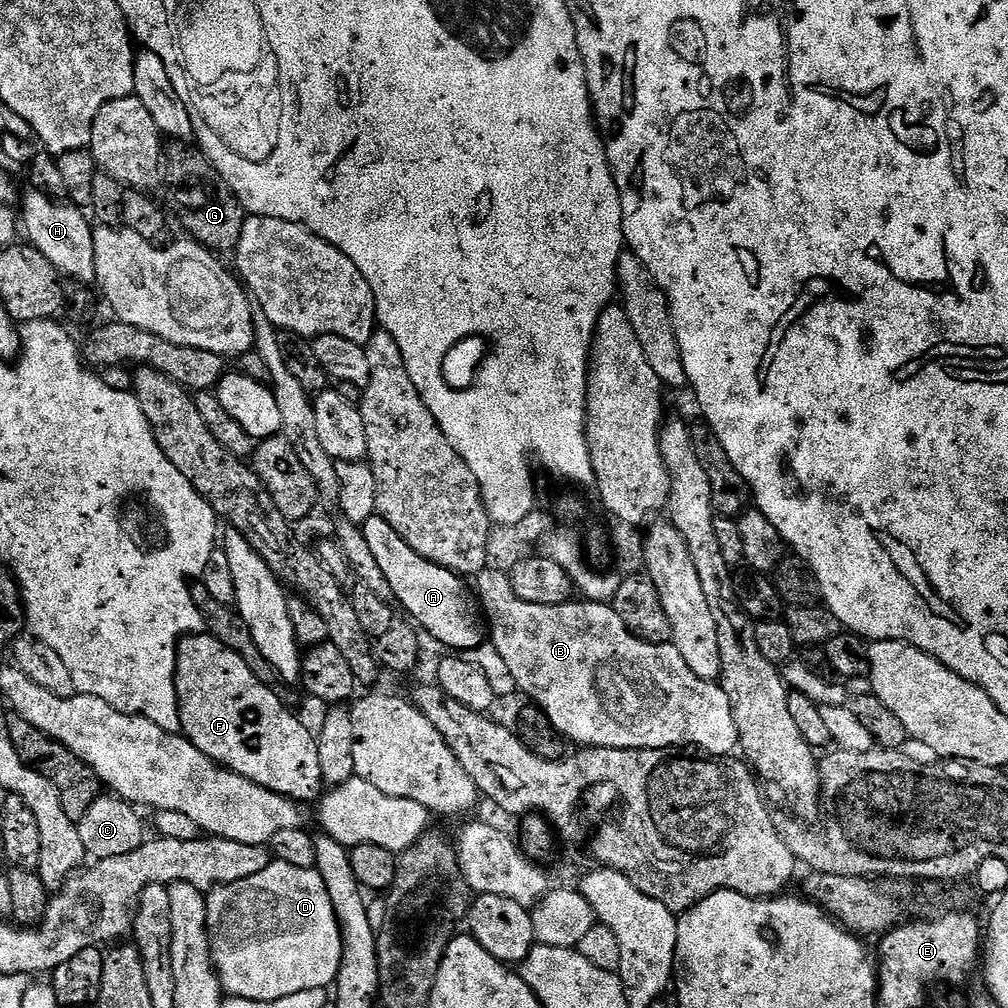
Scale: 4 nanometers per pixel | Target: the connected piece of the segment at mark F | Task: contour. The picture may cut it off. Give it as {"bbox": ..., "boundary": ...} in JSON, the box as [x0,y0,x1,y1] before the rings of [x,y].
{"bbox":[176,634,322,801],"boundary":[[[189,634],[176,645],[176,697],[180,707],[180,732],[202,754],[215,760],[242,778],[290,800],[319,801],[322,795],[322,766],[318,763],[316,736],[292,713],[293,709],[276,696],[275,687],[262,683],[220,640],[211,634]]]}

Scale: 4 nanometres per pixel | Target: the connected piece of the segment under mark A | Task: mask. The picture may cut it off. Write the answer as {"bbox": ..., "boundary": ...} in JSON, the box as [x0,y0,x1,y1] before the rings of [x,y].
{"bbox":[362,514,485,654],"boundary":[[[379,514],[371,516],[362,527],[366,546],[370,546],[382,574],[386,574],[386,582],[390,586],[392,596],[421,629],[424,627],[438,643],[445,644],[448,650],[455,650],[460,654],[485,643],[485,629],[476,625],[476,616],[472,613],[474,600],[470,595],[469,585],[467,588],[464,585],[467,583],[457,573],[446,570],[422,558],[422,554],[410,550],[406,541]]]}

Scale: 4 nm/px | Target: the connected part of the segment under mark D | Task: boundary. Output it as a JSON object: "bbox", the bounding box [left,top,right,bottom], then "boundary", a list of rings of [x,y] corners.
{"bbox":[206,858,342,1002],"boundary":[[[276,858],[266,866],[266,870],[262,870],[250,878],[242,878],[242,882],[219,884],[218,887],[207,893],[206,899],[208,901],[208,941],[212,951],[212,965],[216,968],[221,989],[228,996],[270,1002],[278,998],[286,998],[286,994],[302,994],[302,990],[318,990],[319,988],[328,990],[335,985],[336,975],[340,972],[340,963],[342,962],[340,924],[336,921],[334,906],[330,906],[330,894],[326,890],[326,882],[322,882],[322,878],[316,873],[315,868],[294,866],[290,862]]]}

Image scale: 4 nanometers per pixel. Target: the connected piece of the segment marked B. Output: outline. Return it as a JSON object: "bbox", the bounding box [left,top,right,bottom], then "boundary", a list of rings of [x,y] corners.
{"bbox":[474,567,738,758],"boundary":[[[487,567],[482,572],[476,573],[474,577],[474,592],[478,597],[478,604],[484,607],[484,616],[488,619],[486,623],[487,631],[490,633],[490,643],[497,648],[502,656],[502,661],[506,662],[506,669],[513,676],[517,689],[529,696],[531,703],[540,708],[550,718],[550,722],[559,730],[565,741],[576,743],[576,746],[591,746],[593,748],[674,748],[683,749],[683,744],[693,744],[693,749],[707,754],[713,758],[724,758],[735,753],[738,748],[738,730],[734,722],[734,714],[730,706],[730,698],[726,698],[723,688],[719,683],[711,680],[698,678],[690,666],[686,666],[686,658],[678,654],[676,645],[669,642],[666,644],[647,644],[645,640],[640,640],[628,629],[626,622],[618,618],[611,603],[589,603],[589,602],[569,602],[558,606],[534,606],[530,602],[522,602],[518,594],[508,581],[507,572],[499,572],[496,569]]]}

